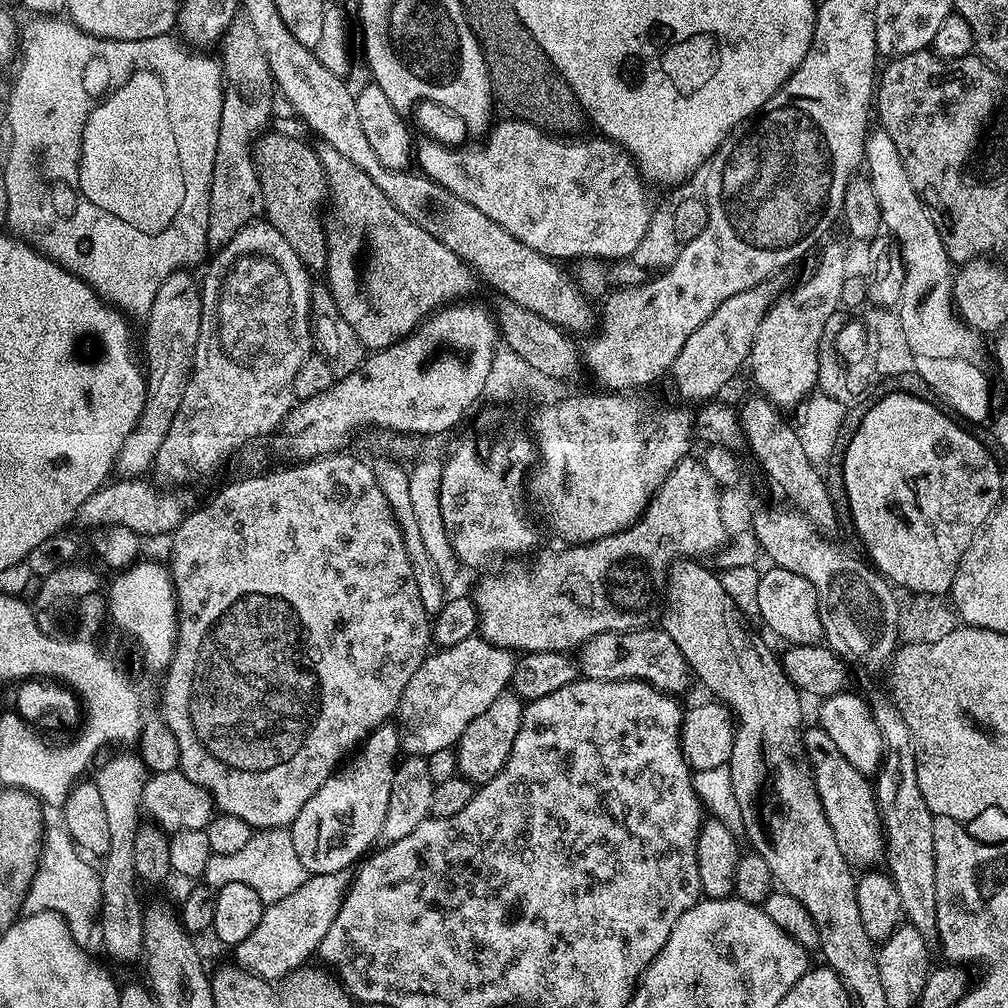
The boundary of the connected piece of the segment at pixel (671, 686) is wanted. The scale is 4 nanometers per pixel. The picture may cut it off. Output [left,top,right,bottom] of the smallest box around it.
[578,626,690,694]

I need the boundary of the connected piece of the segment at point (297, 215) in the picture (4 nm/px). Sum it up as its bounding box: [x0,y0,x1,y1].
[252,130,329,273]

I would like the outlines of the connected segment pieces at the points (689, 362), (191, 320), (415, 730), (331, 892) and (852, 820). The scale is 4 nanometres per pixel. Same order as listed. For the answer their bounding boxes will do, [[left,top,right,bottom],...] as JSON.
[[670,282,774,402],[115,270,202,478],[398,634,517,757],[235,871,350,982],[802,726,882,858]]

